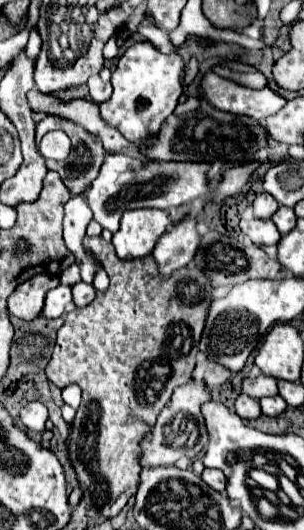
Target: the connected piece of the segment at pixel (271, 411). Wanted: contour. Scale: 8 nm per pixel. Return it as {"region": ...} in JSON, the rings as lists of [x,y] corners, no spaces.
{"region":[[[276,395],[276,397],[262,397],[262,399],[260,399],[260,407],[262,407],[262,413],[264,413],[264,415],[274,417],[274,415],[284,413],[288,405],[286,405],[286,401],[284,401],[280,395]]]}

